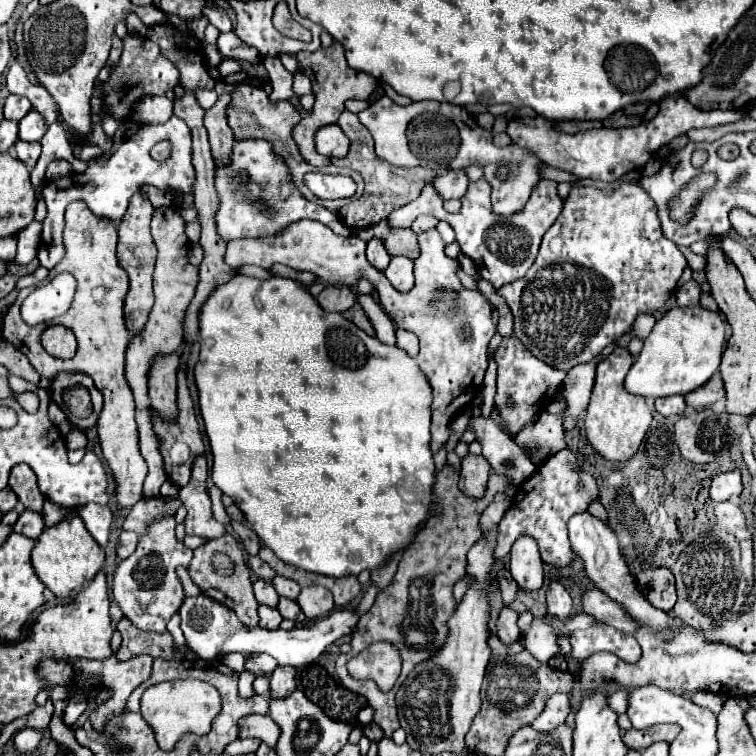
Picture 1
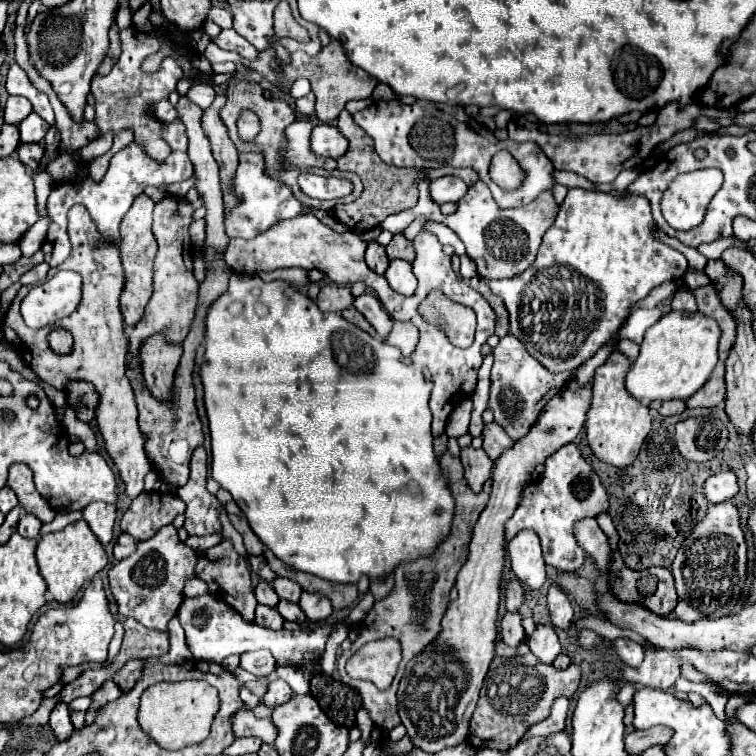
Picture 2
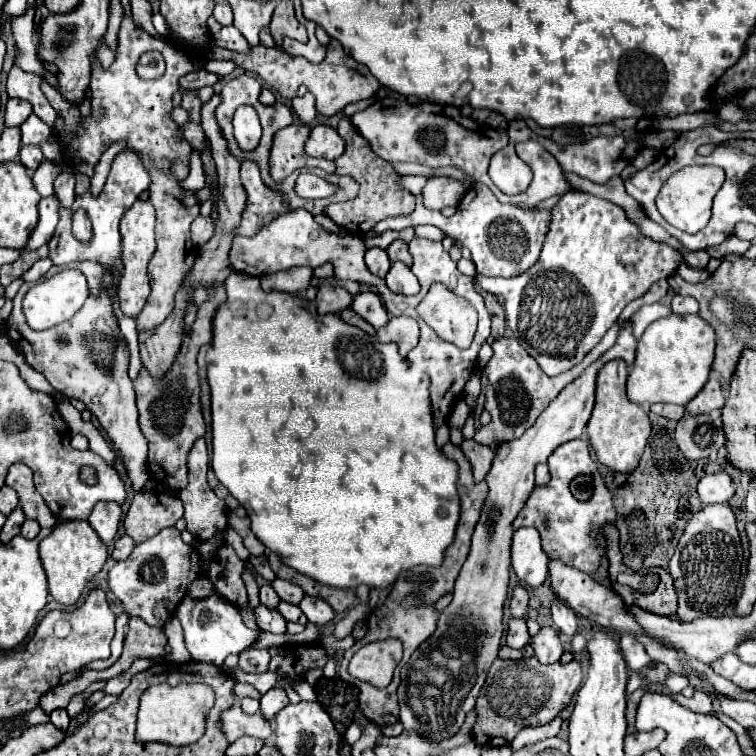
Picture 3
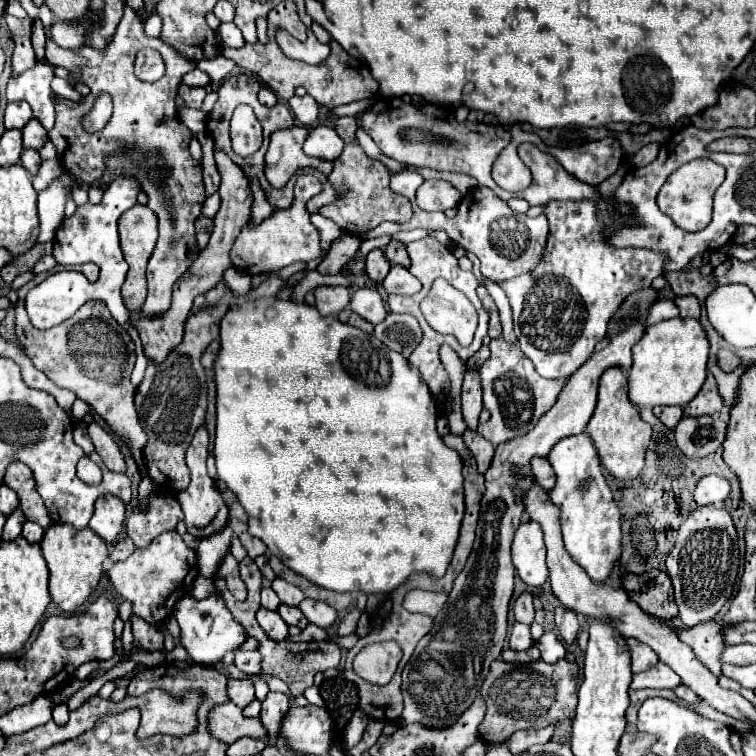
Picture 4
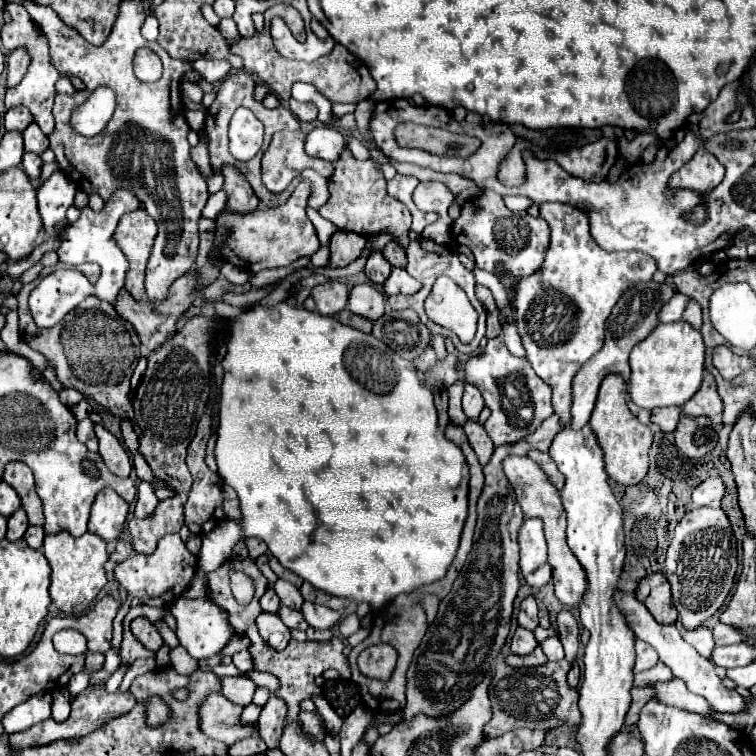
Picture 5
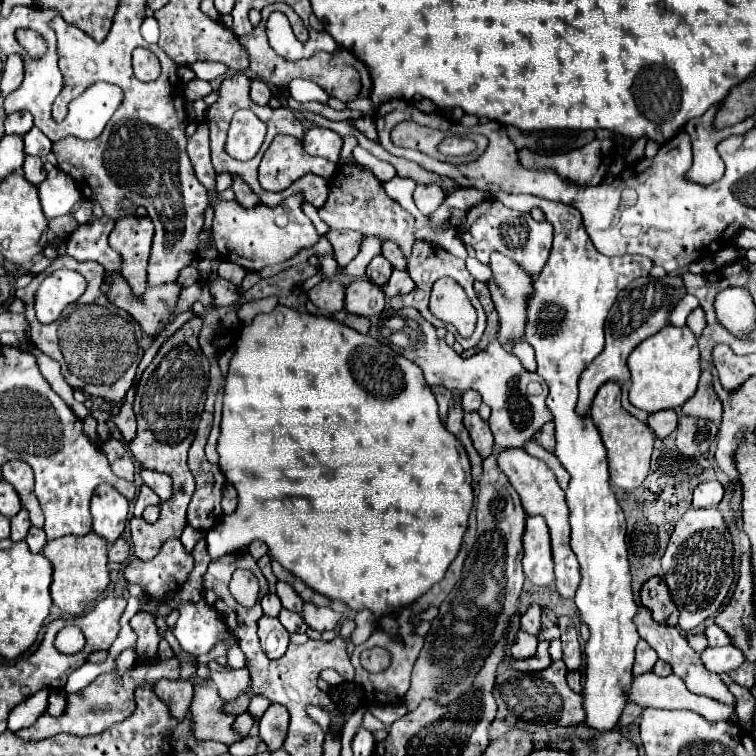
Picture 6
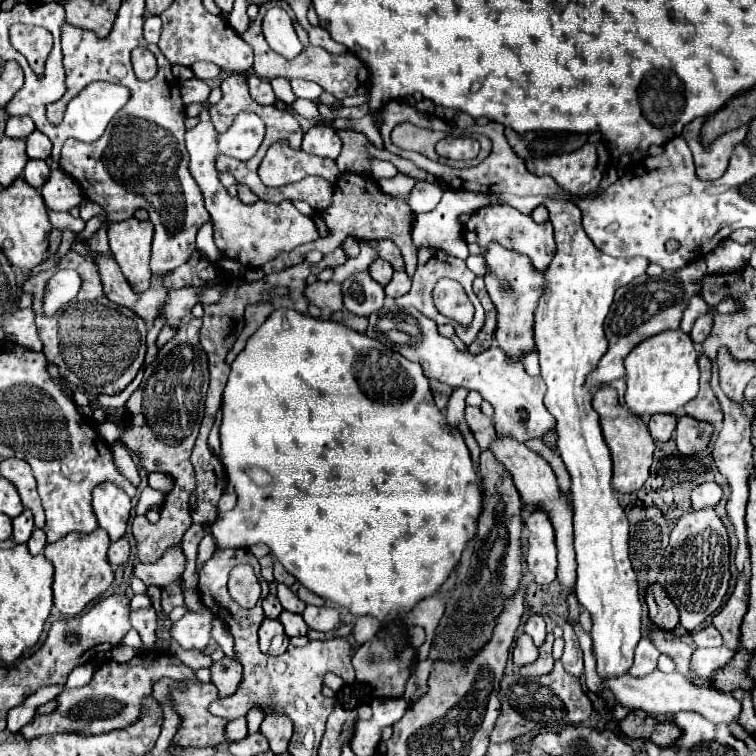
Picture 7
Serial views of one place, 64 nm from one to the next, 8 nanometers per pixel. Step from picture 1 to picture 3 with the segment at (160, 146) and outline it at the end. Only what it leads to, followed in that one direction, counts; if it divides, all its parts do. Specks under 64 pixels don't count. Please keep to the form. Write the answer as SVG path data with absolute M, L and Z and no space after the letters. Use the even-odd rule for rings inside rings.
M126 16L122 20L120 32L118 32L118 48L114 56L114 64L108 68L102 68L100 60L92 58L92 74L90 74L90 90L92 90L92 110L88 116L80 118L80 130L74 132L70 138L64 134L64 118L58 116L52 132L58 138L60 144L68 144L64 152L64 158L70 160L74 170L80 170L88 178L94 174L94 166L98 164L102 152L108 148L108 144L126 140L124 150L132 150L136 156L140 156L142 164L148 170L162 170L172 160L184 160L188 162L192 146L188 140L184 140L181 131L183 127L176 124L171 118L173 110L172 96L178 92L178 80L180 76L194 72L198 66L182 52L166 44L164 40L150 36L142 28L138 28L132 20L132 16ZM148 50L160 50L166 60L166 72L158 80L140 80L136 74L136 62L142 52Z

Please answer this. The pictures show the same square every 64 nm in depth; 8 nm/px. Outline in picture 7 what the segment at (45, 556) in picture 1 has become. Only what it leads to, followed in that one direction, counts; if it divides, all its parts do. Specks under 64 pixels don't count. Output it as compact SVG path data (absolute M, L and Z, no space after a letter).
M102 528L90 532L90 534L80 534L72 532L64 536L62 540L48 544L44 548L44 556L52 562L56 574L54 574L54 606L64 614L64 616L76 616L80 614L88 602L98 598L108 590L108 586L114 580L114 572L108 564L106 550L110 546L108 532Z

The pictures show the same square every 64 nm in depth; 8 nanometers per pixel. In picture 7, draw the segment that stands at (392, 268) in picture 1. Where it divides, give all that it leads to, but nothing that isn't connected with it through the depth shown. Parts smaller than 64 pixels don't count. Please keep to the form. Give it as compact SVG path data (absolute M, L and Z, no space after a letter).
M394 272L392 282L384 288L386 296L390 296L390 298L404 296L408 290L410 290L410 278L406 276L406 272Z

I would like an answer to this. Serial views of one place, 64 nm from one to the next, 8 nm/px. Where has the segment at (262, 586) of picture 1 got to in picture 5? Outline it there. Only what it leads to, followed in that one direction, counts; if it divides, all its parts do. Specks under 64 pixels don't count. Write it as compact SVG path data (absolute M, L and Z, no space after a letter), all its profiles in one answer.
M272 588L266 590L266 594L260 598L260 606L264 612L270 612L270 614L276 614L278 608L280 608L280 598L276 596L276 592Z

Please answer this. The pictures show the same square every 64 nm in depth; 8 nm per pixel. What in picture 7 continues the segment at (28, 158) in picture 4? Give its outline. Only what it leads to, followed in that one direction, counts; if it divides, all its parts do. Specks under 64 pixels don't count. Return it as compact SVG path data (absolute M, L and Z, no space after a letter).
M28 160L26 168L24 168L24 180L32 186L40 190L40 184L44 184L44 180L48 180L50 176L50 168L44 160Z

